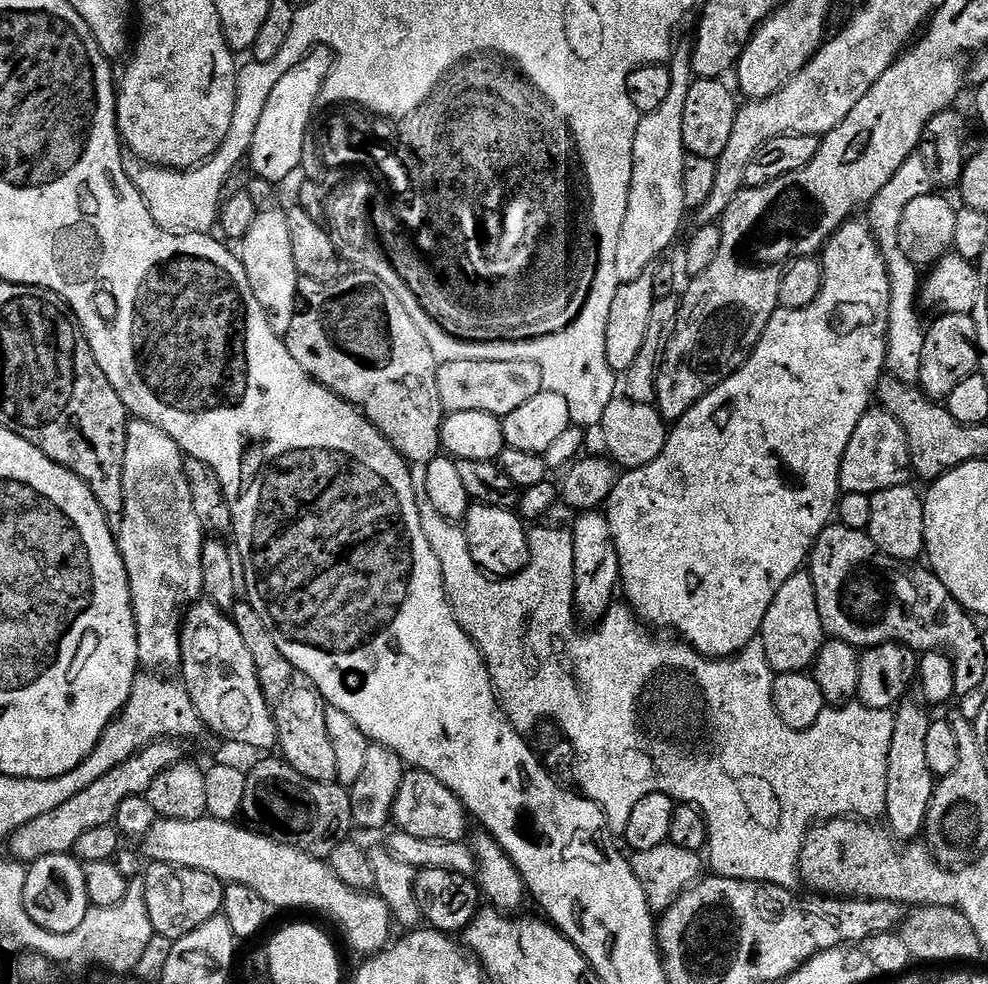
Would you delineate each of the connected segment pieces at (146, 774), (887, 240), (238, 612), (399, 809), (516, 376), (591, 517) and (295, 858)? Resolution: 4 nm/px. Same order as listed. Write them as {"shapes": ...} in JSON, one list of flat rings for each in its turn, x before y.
{"shapes":[[[175,739,158,740,156,743,141,748,135,756,131,756,122,766,114,766,110,774,102,774,98,782,86,786,82,794,74,794,70,802,62,802,55,810,49,810,34,822,26,822,8,839,7,851,13,860,19,860,21,864,30,866,35,860,41,860,54,854,68,854,72,852,74,842,86,830,94,830,94,826,106,826,113,823,118,814,118,806,130,796,142,796,147,793,148,788,170,766,174,766,182,758,182,752]],[[923,155,912,156,894,174,894,178,876,196,870,205,872,212,871,225,874,235,880,241,880,251,888,264,888,277,890,278,890,323,888,324,888,362,887,371,897,376,902,382,916,384,922,370,922,348,924,346,925,321,920,321,920,312,916,309,916,291,921,291,922,280,916,277,917,265,910,262,910,258,900,248,900,227,902,214,906,214,906,206,914,202,914,198,933,195,932,180,934,181,934,168,922,158]],[[238,602,232,607,230,615,234,626,238,626,238,634,242,634,242,642,246,642,246,650,250,650,250,658,254,658,264,697,276,723,279,755,290,766,294,766,298,774,314,778,314,782,333,783,338,769,330,738,326,734,326,705,320,691,310,677,302,674,302,670,298,670,294,662,290,662,290,658,278,650,272,635,266,626,262,626,262,618,258,618,258,610,254,610,254,606]],[[417,768,405,771,402,786,398,786,398,798,394,798,392,824,413,838,430,838,434,842,454,842,455,844,467,841,470,836,468,824,470,817,464,809,462,801,434,774,426,774]],[[446,362,436,370,438,398,445,413,482,410,482,414,509,416,522,402,530,402,534,394,545,391,542,370,530,362]],[[603,511,581,512,575,517,576,525,570,528,574,542,574,596,579,619,599,622,614,606,612,600,618,596,620,583,620,563,614,534,610,522]],[[158,818,139,837,138,852,154,864,186,866,206,870,225,884,250,886,262,894,273,909,313,908,336,920,348,944,356,952,375,954,388,947,393,939,394,921,384,899,369,892,358,892,346,886,334,870,319,856,311,856,294,846,286,846,251,827,239,828,230,820,169,820]]]}

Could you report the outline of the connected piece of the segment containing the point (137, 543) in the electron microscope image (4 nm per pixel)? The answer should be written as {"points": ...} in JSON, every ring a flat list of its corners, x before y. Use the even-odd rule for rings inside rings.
{"points":[[129,419,126,458,122,466,124,509,122,526,118,530,118,543,124,569,128,575,140,663,148,670,179,669,180,628,184,625,184,613,204,594,202,546,206,533,198,522,198,514,194,514,194,502,190,502,190,486,184,473,185,459,174,438,158,430,158,426,145,420]]}

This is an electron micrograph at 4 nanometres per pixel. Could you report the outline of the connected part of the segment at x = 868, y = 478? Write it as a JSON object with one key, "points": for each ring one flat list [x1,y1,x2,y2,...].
{"points":[[869,408,862,422,858,422,854,438,850,438,850,446,846,446,846,454,842,458,841,493,866,494,872,497,875,492,908,484,913,476,912,451,906,430,902,430,898,418,894,418,894,414,890,414,885,408]]}

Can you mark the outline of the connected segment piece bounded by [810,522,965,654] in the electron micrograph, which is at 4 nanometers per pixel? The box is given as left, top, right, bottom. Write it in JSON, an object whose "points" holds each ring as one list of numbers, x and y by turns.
{"points":[[833,522,816,540,810,557,812,581,816,586,818,610,822,614,824,631,829,637,853,644,857,650,879,644,904,644,920,654,925,651,924,616,965,615,962,605,942,586,942,582,927,567,912,562,895,560,884,553,867,532,850,530,845,524]]}

